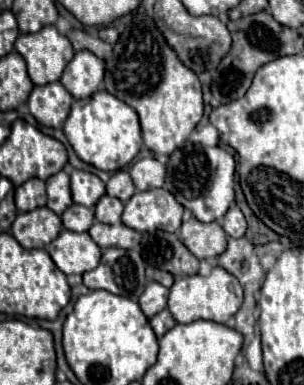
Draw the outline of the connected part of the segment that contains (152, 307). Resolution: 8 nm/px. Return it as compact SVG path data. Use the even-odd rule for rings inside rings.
M151 281L145 287L145 293L139 297L139 305L141 305L141 311L145 313L145 317L151 319L161 309L165 309L167 307L167 297L169 297L169 289L165 289L163 285Z

